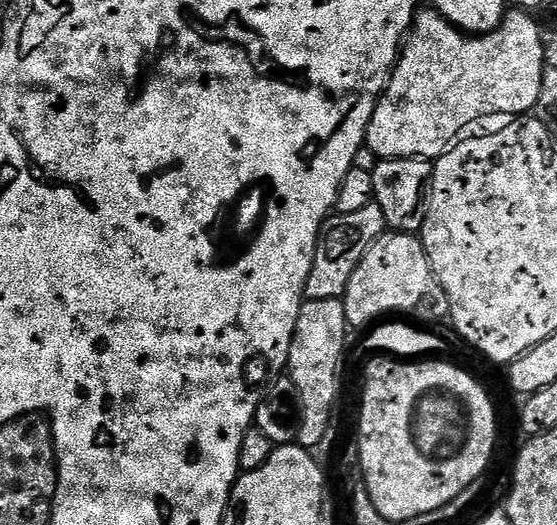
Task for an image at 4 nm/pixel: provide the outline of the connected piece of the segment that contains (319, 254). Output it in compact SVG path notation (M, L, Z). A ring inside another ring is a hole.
M372 201L368 208L359 208L347 214L331 213L318 233L316 256L312 264L312 272L308 272L306 281L306 298L309 300L332 300L346 295L348 280L352 280L352 272L364 260L364 252L372 248L376 239L387 233L388 227L384 220L384 212L380 212L378 203Z

